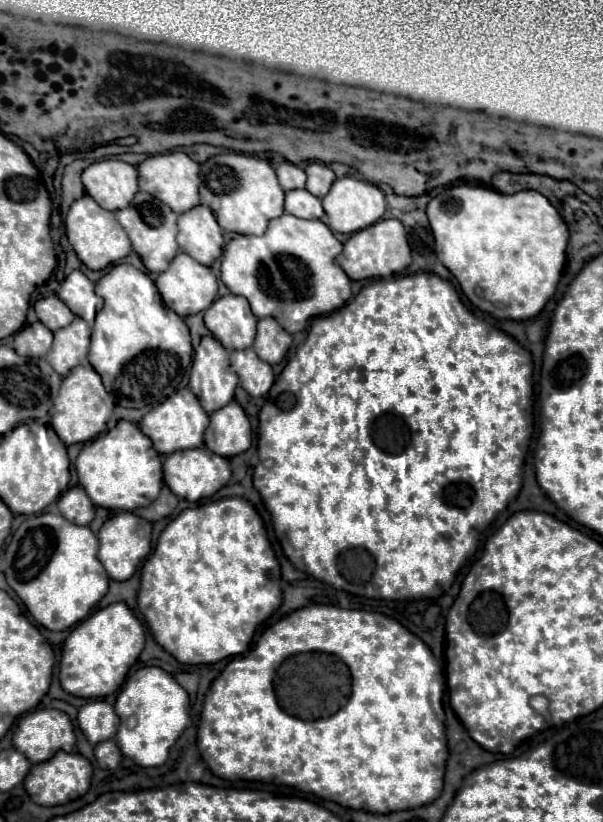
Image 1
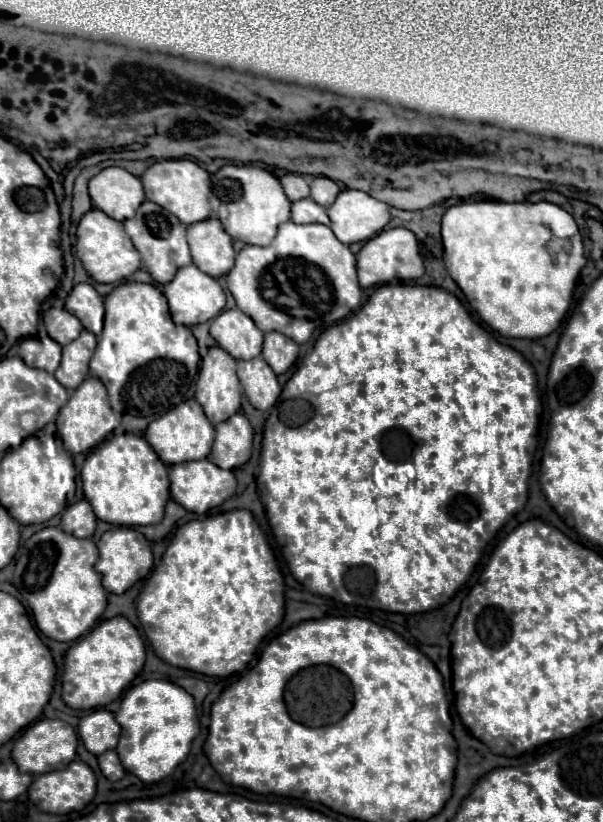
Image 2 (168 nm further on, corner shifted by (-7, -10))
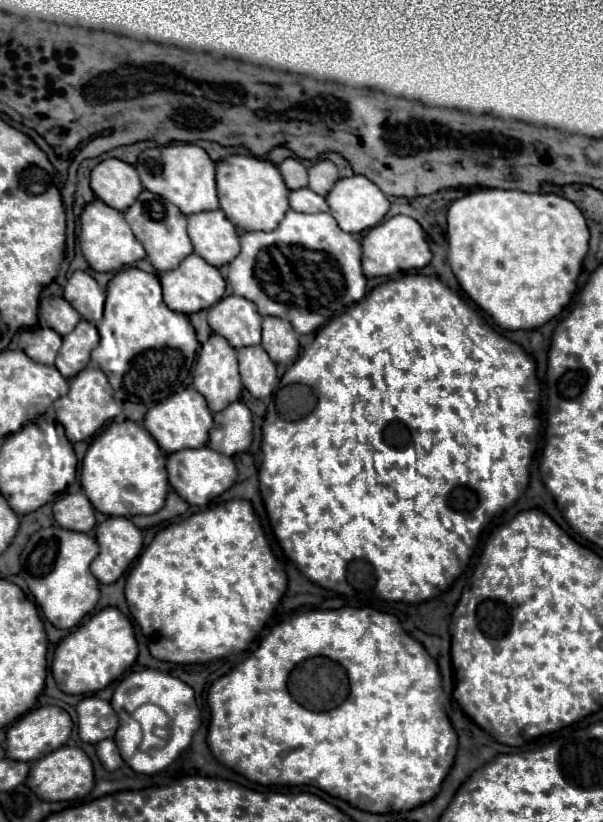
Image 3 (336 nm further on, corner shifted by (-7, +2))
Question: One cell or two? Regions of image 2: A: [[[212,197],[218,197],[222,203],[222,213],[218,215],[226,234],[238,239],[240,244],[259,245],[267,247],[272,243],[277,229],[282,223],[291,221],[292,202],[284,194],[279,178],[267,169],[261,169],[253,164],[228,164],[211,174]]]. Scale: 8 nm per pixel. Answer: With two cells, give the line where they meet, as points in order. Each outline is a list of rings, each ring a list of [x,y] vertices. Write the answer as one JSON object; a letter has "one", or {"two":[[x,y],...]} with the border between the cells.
{"A":"one"}

